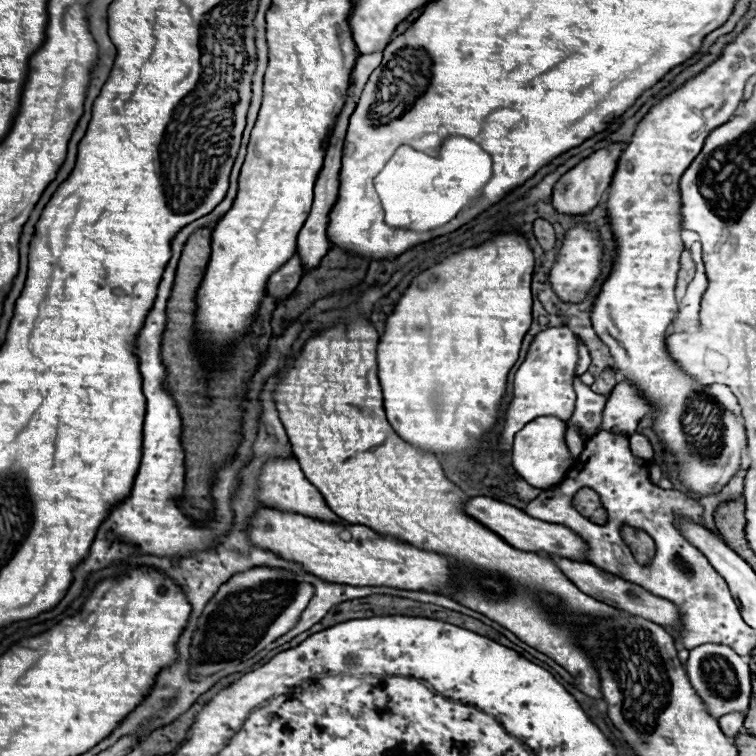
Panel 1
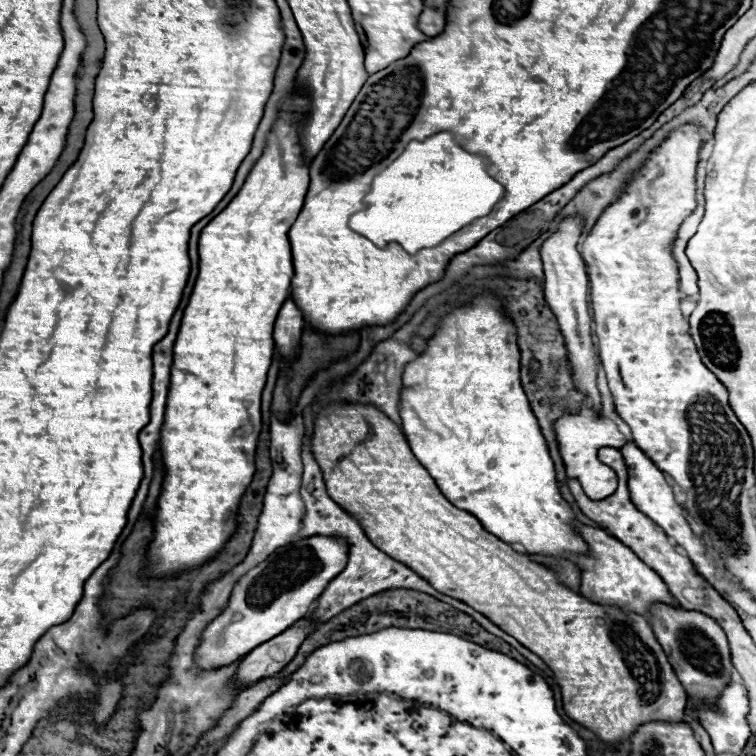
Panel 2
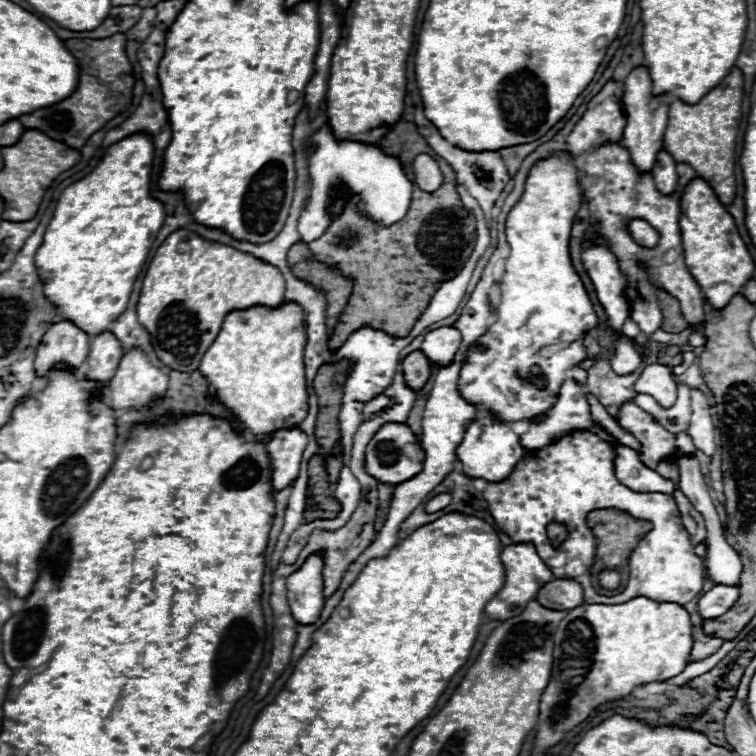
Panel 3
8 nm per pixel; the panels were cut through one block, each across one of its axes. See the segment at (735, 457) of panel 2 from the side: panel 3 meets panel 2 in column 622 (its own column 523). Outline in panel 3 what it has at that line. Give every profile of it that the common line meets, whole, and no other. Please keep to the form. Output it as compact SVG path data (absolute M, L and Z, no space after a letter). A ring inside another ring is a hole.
M560 152L558 156L538 160L530 168L524 194L518 204L514 204L506 220L510 256L506 258L506 272L500 280L500 302L496 308L498 320L468 348L458 382L458 390L466 396L466 400L470 400L470 404L484 406L486 412L502 422L514 424L546 414L556 404L558 390L566 380L566 370L588 358L584 332L598 326L598 316L570 260L570 232L580 204L582 188L574 158L568 152Z

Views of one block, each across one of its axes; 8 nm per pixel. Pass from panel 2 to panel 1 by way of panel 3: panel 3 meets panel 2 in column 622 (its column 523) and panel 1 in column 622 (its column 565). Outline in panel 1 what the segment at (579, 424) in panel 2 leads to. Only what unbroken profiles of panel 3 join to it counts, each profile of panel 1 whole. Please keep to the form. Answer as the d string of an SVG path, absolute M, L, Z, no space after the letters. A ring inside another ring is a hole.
M620 382L614 386L606 402L600 430L632 436L640 418L648 412L652 412L652 406L642 398L642 394L630 382Z

